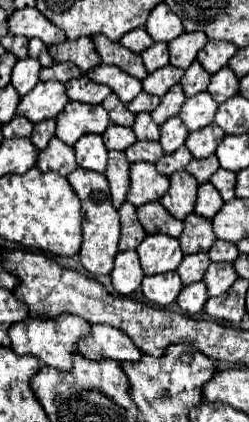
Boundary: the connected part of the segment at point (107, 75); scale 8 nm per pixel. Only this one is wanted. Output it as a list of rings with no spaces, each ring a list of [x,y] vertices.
[[[98,65],[98,67],[90,69],[86,73],[86,77],[90,77],[96,83],[108,85],[120,97],[122,103],[130,103],[142,91],[140,79],[130,77],[126,71],[122,71],[116,65]]]

